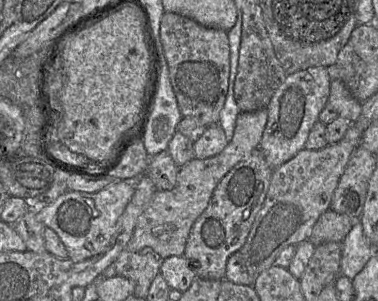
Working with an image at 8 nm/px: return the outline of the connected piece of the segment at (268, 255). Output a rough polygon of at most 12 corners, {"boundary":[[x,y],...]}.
{"boundary":[[362,133],[273,170],[239,251],[252,279],[309,241]]}

